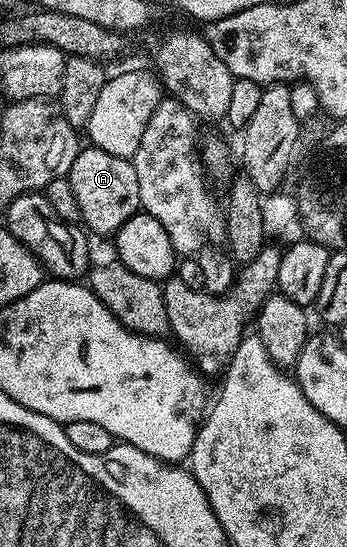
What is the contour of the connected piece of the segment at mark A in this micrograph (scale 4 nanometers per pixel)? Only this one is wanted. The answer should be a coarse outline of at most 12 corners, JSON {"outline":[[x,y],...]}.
{"outline":[[95,146],[68,179],[82,224],[109,237],[142,207],[129,159]]}

